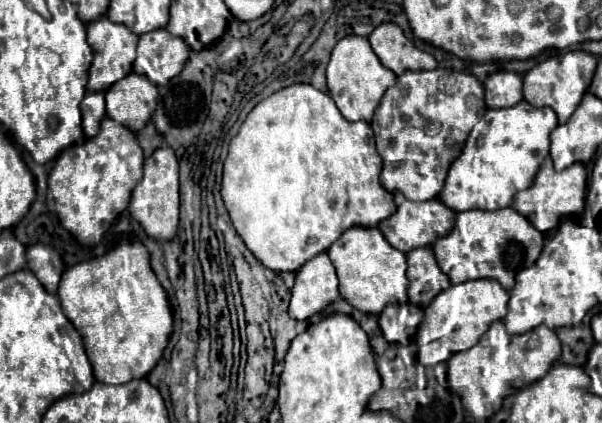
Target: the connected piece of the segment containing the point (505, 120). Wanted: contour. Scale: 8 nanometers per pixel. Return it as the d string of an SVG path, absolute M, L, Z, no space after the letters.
M521 100L503 110L487 110L471 130L461 156L451 164L439 200L453 212L507 208L513 194L533 184L541 162L549 156L549 134L557 126L551 108L535 108Z

